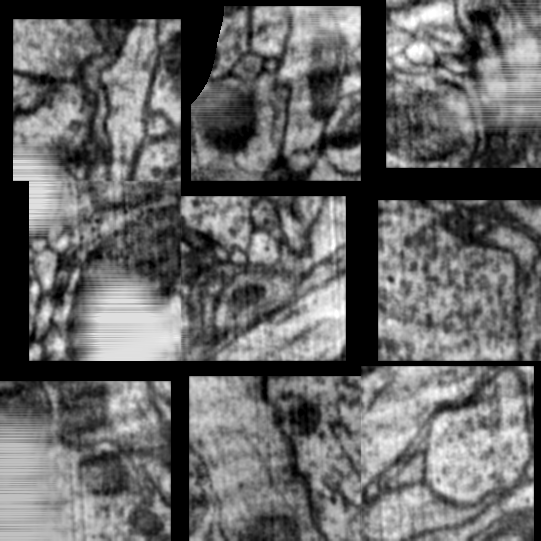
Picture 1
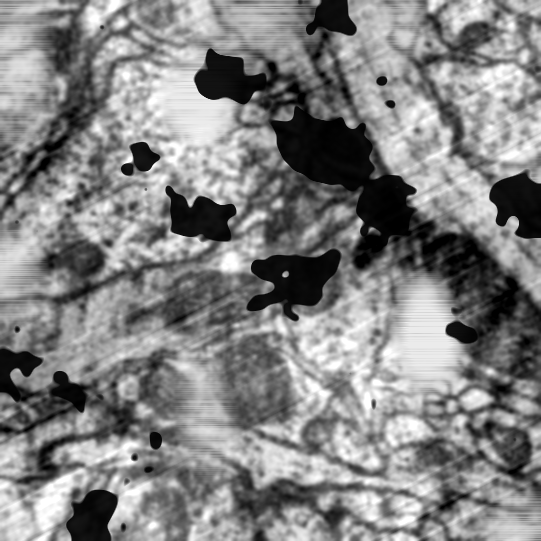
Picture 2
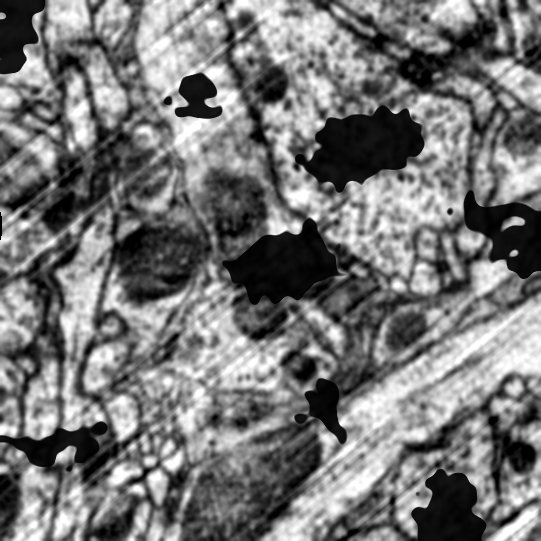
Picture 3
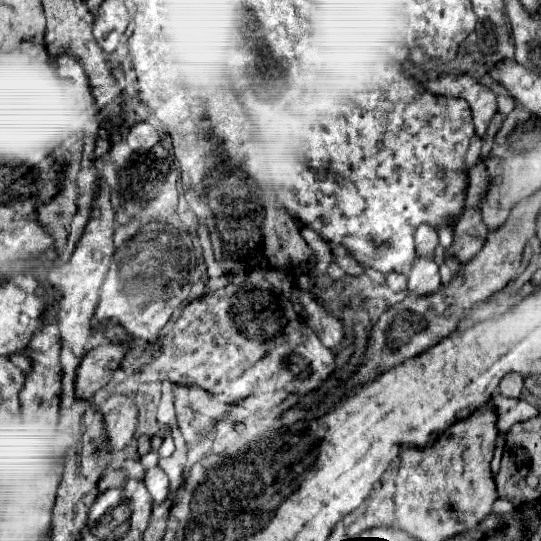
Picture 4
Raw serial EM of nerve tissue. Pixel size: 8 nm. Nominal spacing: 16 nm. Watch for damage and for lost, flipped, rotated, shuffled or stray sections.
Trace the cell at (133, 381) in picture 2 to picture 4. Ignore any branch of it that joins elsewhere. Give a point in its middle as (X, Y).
(143, 136)

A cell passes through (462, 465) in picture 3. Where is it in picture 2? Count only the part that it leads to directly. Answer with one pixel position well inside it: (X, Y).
(502, 114)

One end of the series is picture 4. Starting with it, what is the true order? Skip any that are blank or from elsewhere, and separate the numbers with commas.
4, 2, 3, 1

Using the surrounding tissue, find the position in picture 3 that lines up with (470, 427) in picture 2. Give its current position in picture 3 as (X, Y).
(129, 481)

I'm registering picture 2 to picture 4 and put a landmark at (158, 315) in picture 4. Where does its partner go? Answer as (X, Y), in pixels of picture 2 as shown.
(307, 386)

